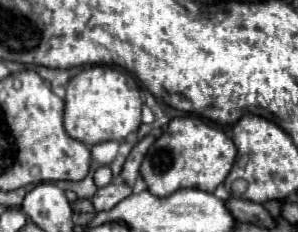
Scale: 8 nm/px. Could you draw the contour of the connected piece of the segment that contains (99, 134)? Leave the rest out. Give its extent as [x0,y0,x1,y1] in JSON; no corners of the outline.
[65,66,141,146]

